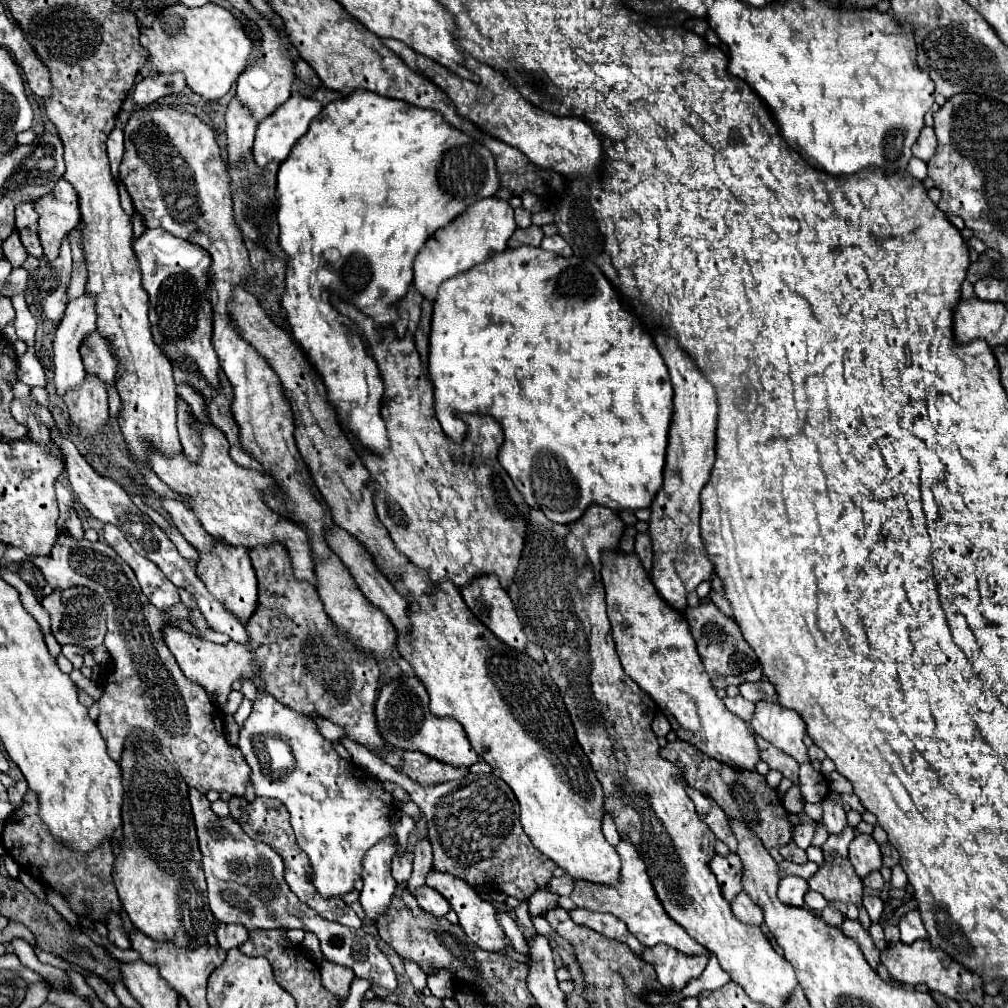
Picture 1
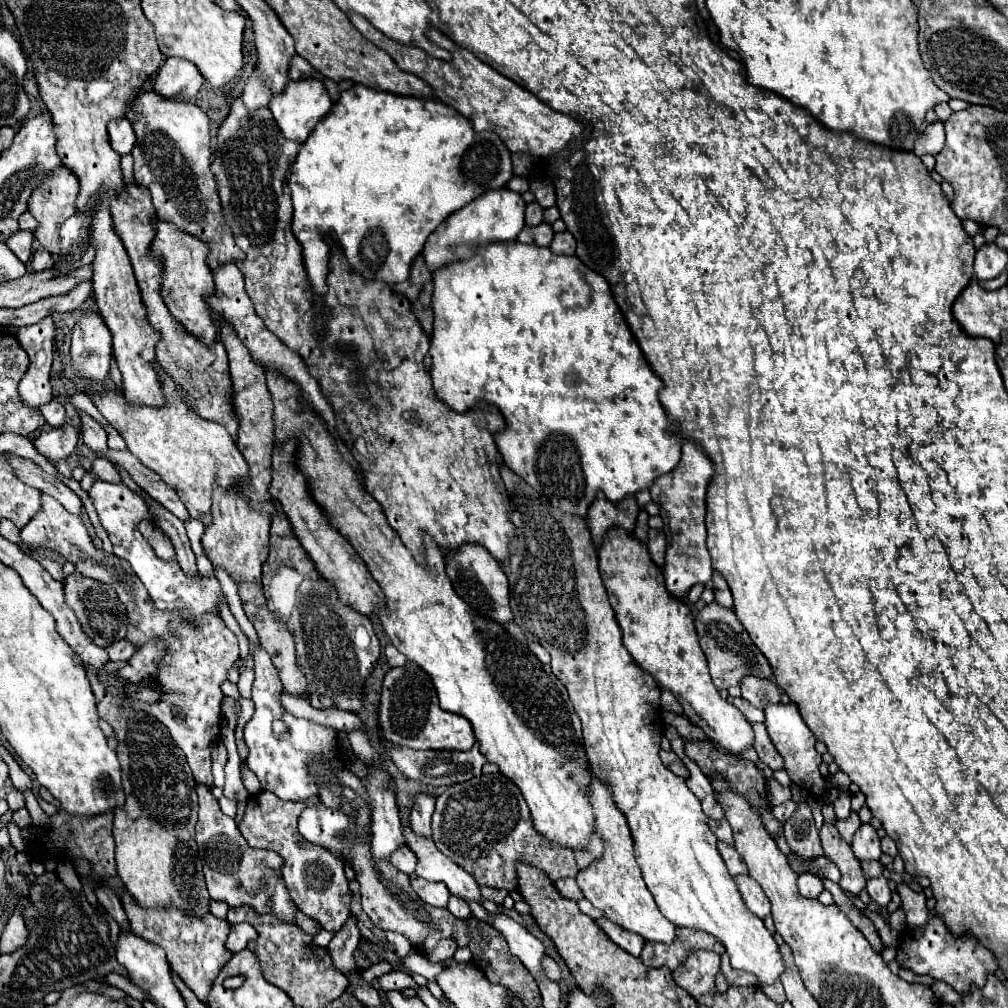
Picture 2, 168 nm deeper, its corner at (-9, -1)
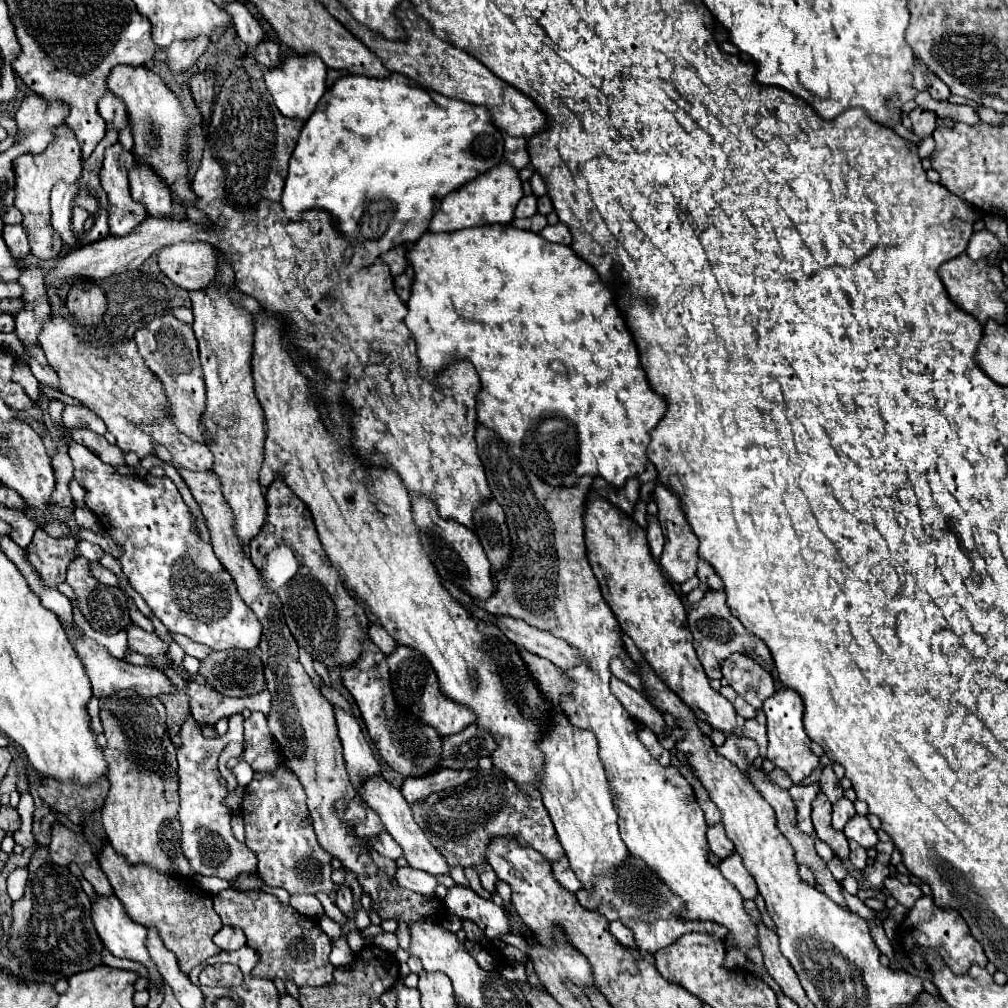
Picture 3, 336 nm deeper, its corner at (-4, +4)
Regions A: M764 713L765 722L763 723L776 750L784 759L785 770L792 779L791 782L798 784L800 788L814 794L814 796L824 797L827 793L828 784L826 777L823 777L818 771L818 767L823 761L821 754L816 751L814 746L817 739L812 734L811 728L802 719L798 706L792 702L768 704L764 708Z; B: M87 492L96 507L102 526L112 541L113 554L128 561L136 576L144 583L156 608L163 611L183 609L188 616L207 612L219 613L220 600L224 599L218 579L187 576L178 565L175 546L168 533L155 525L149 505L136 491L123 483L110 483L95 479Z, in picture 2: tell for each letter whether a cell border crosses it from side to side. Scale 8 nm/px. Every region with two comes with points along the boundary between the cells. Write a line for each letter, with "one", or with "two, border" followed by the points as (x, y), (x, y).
A: one
B: two, border (151, 519), (141, 519), (135, 525), (135, 528), (160, 559), (176, 561)

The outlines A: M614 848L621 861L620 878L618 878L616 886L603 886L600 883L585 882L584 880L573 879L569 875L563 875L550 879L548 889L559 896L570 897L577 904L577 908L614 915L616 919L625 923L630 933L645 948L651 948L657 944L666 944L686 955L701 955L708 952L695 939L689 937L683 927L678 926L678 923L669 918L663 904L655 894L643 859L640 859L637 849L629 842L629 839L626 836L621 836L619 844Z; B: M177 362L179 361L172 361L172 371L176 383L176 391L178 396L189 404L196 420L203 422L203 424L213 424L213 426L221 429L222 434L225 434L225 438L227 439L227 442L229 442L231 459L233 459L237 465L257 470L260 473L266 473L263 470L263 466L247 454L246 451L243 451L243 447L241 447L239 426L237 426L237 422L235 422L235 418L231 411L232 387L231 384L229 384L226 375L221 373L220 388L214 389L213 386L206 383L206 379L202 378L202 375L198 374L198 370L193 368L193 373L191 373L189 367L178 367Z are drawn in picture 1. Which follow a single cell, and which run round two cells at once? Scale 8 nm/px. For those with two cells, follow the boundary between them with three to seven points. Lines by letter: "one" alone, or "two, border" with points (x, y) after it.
A: one
B: two, border (176, 385), (186, 382), (201, 395), (206, 414), (212, 423)

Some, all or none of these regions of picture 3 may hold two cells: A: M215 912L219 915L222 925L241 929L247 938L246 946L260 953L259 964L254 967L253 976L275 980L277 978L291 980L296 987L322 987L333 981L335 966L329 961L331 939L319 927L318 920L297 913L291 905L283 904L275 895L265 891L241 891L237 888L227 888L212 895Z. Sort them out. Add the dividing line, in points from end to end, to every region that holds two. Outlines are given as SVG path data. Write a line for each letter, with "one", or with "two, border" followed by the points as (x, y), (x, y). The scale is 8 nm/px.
A: one

